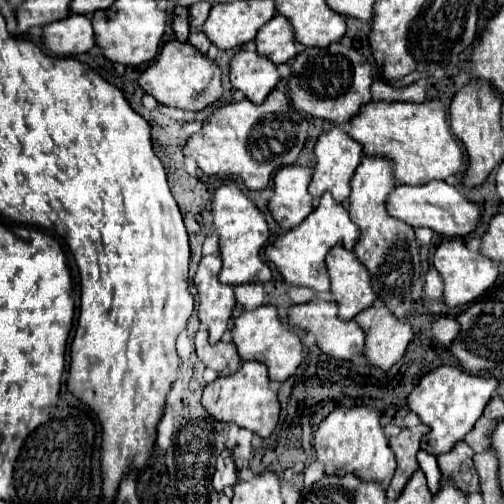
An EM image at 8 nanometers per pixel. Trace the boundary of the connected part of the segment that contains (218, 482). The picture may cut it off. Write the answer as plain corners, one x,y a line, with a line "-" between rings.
224,449
222,455
218,457
218,463
216,463
216,473
212,477
212,485
216,491
224,491
224,487
228,485
234,485
238,481
236,477
236,463
234,463
234,455

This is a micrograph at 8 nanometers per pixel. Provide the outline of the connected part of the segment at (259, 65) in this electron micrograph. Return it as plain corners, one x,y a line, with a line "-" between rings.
242,49
230,61
232,87
242,91
252,103
262,103
278,85
280,73
276,65
256,51

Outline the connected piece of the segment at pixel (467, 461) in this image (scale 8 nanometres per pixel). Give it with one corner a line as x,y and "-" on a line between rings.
466,441
456,443
456,447
444,455
438,455
438,467
444,479
462,491
474,493
478,491
478,473
472,463
474,451
468,447

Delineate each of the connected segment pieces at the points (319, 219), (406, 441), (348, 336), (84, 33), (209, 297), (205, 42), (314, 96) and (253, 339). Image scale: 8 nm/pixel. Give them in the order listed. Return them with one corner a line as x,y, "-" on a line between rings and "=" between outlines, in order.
324,193
320,197
318,207
300,223
296,229
290,229
288,233
280,235
274,243
270,243
264,251
266,259
272,261
282,277
300,287
310,287
316,291
330,291
330,277
328,277
328,267
326,267
326,253
336,245
344,245
346,249
354,249
354,245
360,239
358,227
352,223
348,209
342,203
336,203
330,193
=
420,423
416,427
402,429
402,433
396,435
396,437
390,437
390,447
396,453
396,461
398,461
398,467
394,471
390,487
386,491
390,503
394,503
400,497
404,485
408,483
412,473
418,469
416,453
420,451
420,439
422,439
424,433
428,433
428,427
424,427
=
310,301
310,303
304,303
304,305
296,305
290,309
288,313
288,321
290,325
294,327
300,327
304,331
310,331
316,335
316,343
318,347
322,349
322,353
334,357
334,359
342,359
342,361
348,361
352,357
360,357
364,355
364,343
366,343
366,337
364,337
364,331
362,327
356,323
356,321
344,321
338,317
338,303
328,303
328,301
=
68,15
68,19
44,27
46,47
60,57
76,57
88,53
96,45
92,21
88,15
=
204,255
200,259
200,267
194,277
198,287
198,299
200,299
198,317
208,327
208,335
212,343
220,341
236,307
234,287
222,285
218,281
220,269
222,269
220,255
=
192,29
190,31
190,39
188,39
200,53
208,53
208,49
210,49
210,39
204,35
204,31
200,31
200,29
=
338,43
328,49
306,49
298,53
290,65
292,77
288,81
288,87
292,103
298,111
334,121
336,125
346,125
354,115
360,113
366,103
372,101
372,65
362,53
346,43
=
262,305
254,311
244,311
236,321
234,321
234,343
238,349
238,355
244,361
260,361
266,363
268,367
268,375
272,381
286,381
288,377
294,375
294,371
300,367
300,363
304,361
306,353
304,353
304,345
302,339
296,331
292,331
286,323
280,321
278,317
278,309
274,305

